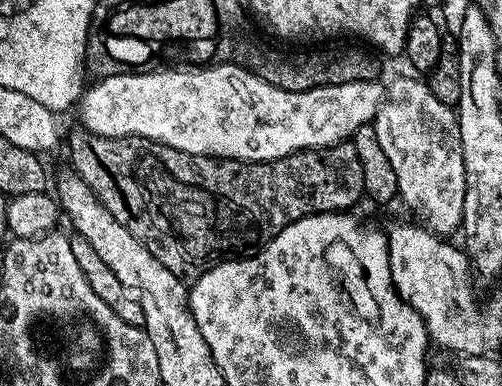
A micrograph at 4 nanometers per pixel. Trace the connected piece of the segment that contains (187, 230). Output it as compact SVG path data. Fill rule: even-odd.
M76 131L71 133L70 136L68 133L67 136L67 144L69 140L69 156L73 159L72 167L83 178L83 182L87 182L87 186L91 186L91 190L97 195L99 202L103 206L107 206L107 210L111 210L111 214L115 218L119 218L119 222L123 222L123 226L127 226L127 230L131 230L131 234L135 238L139 238L139 242L143 242L143 246L147 246L147 250L151 250L151 254L155 258L159 258L159 262L163 262L163 266L167 266L167 270L171 270L171 274L182 278L196 278L202 276L207 270L214 268L216 264L252 256L254 252L260 252L266 244L270 244L288 224L295 223L299 218L314 216L316 212L353 210L353 207L357 204L357 199L362 199L365 196L363 166L359 166L359 154L355 154L355 146L352 142L334 144L332 148L292 152L290 156L284 156L278 160L246 162L243 160L222 159L213 165L212 183L204 185L199 183L197 179L189 182L191 176L185 176L185 174L189 174L185 168L179 168L179 170L175 168L175 149L171 146L156 144L154 140L148 140L142 136L97 136L94 132Z

